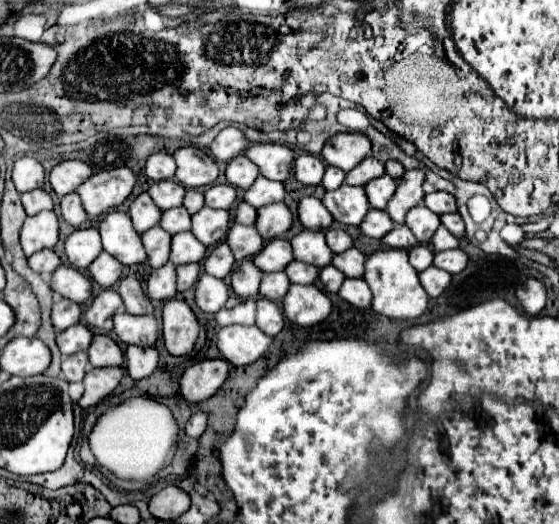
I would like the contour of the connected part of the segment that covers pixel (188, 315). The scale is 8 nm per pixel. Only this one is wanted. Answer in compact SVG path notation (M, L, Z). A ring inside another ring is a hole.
M166 300L162 310L162 334L172 356L184 356L194 348L200 322L186 300Z

